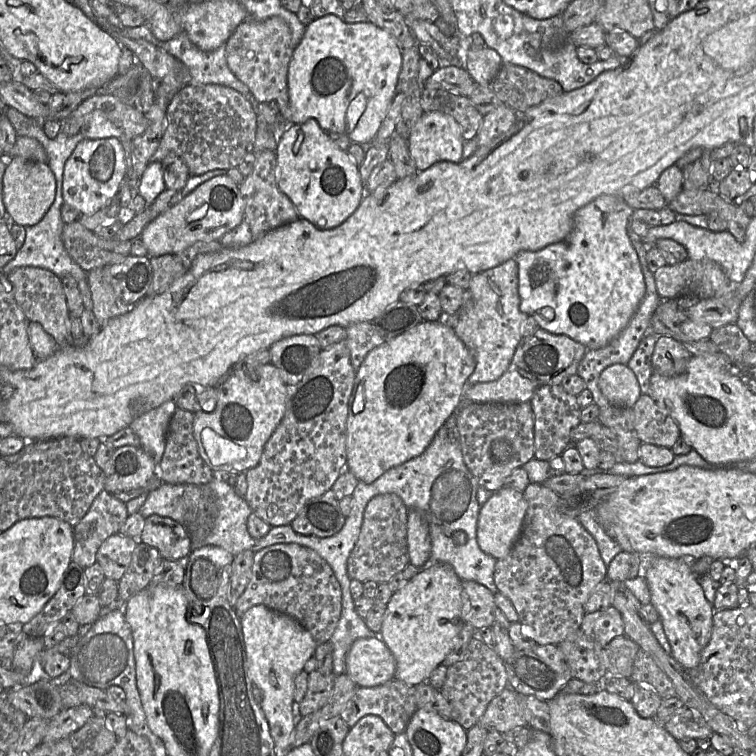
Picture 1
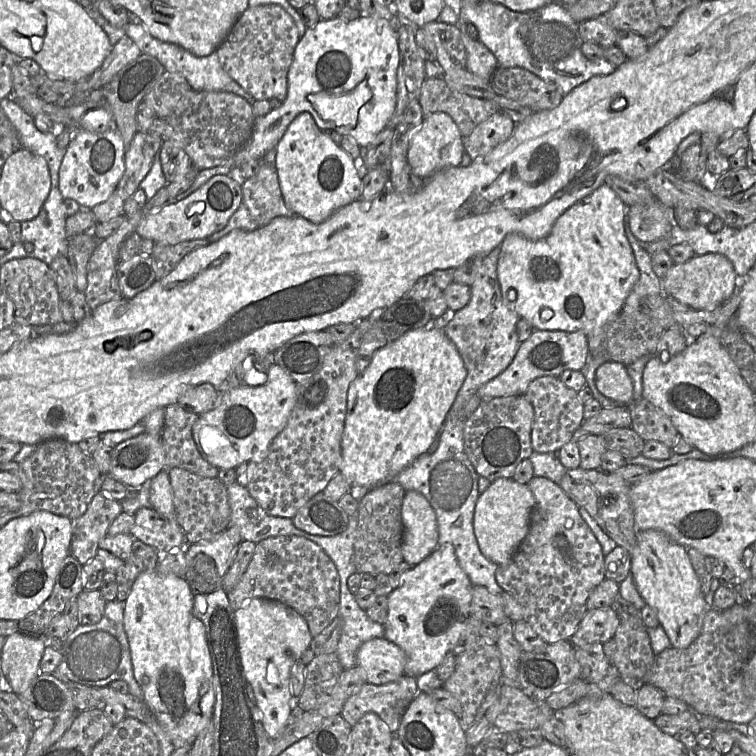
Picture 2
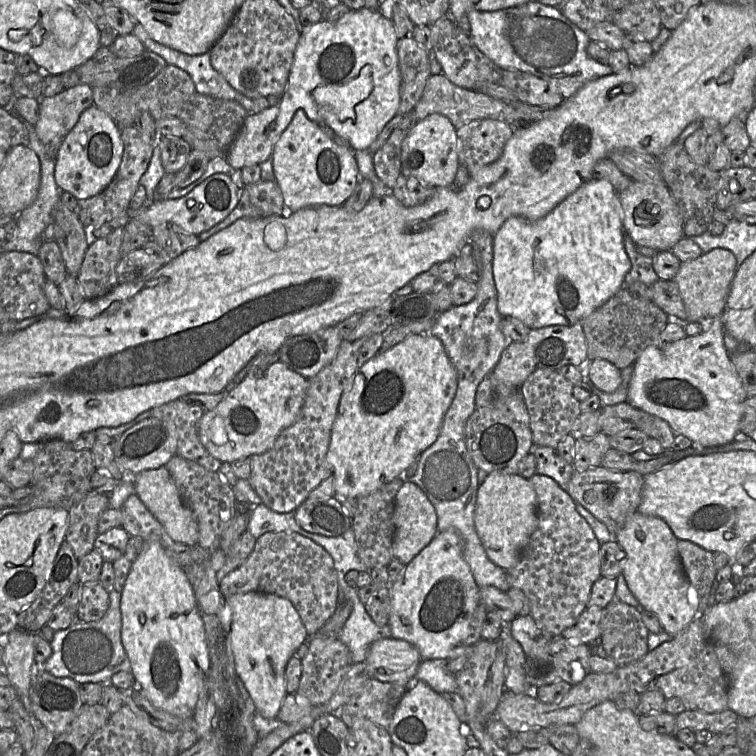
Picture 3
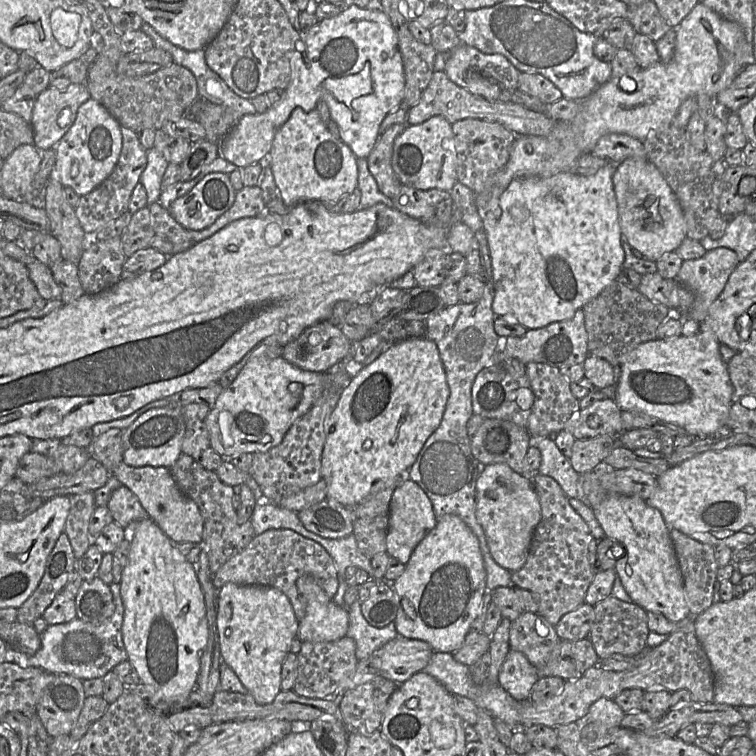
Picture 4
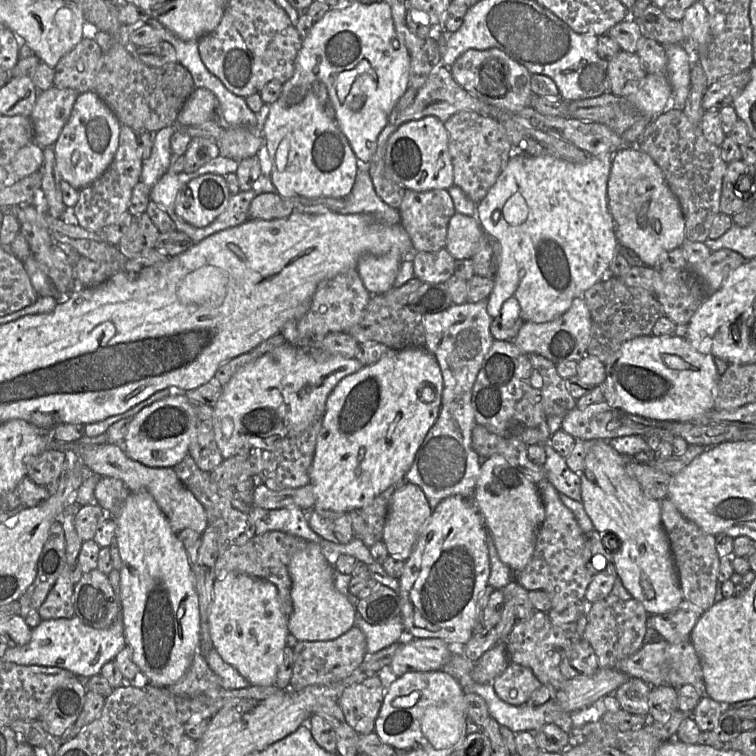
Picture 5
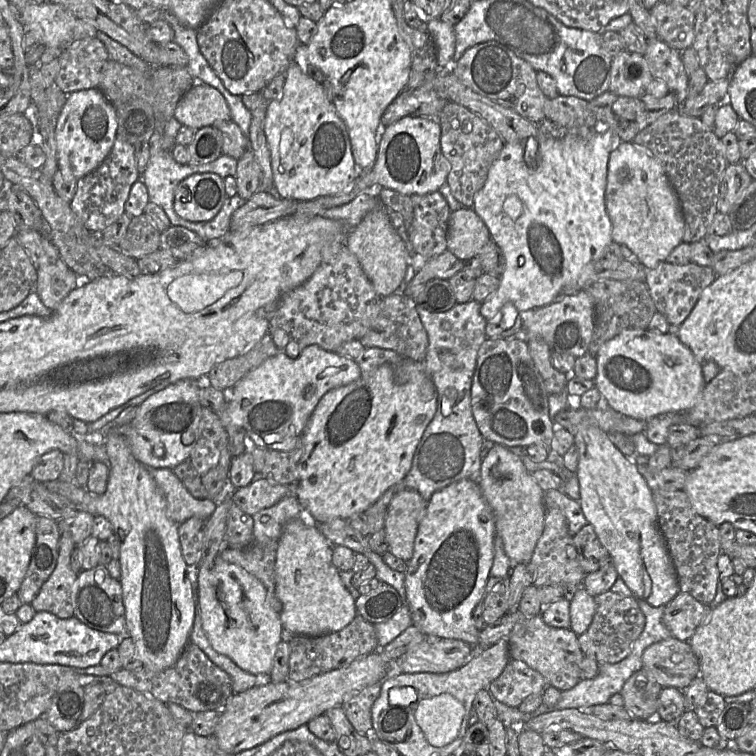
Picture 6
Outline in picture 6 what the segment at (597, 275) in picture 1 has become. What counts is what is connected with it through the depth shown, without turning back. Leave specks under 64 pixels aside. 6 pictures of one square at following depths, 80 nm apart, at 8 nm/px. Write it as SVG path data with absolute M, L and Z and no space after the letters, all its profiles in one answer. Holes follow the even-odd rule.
M542 123L537 124L540 131L536 136L538 141L538 158L533 160L525 159L525 141L507 142L504 144L498 158L491 165L484 186L475 193L473 209L487 226L491 239L501 249L505 259L505 270L500 276L500 284L497 290L491 293L481 302L480 313L487 320L495 320L500 315L502 307L510 302L519 312L528 311L534 308L547 306L562 296L563 289L571 283L576 283L588 264L604 258L607 246L613 241L612 223L608 215L605 203L605 192L607 185L608 161L610 153L623 140L611 128L604 132L598 132L593 138L585 139L573 134L551 134L541 129Z

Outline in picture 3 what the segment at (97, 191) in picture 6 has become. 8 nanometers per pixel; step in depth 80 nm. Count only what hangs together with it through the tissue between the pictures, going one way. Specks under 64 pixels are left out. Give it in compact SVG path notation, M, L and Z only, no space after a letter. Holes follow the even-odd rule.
M135 127L122 129L121 137L124 150L120 166L114 178L99 194L85 200L79 200L78 209L76 209L80 222L83 224L87 233L87 239L88 234L92 234L94 229L128 212L130 201L140 185L140 179L148 169L151 161L156 141L146 142Z

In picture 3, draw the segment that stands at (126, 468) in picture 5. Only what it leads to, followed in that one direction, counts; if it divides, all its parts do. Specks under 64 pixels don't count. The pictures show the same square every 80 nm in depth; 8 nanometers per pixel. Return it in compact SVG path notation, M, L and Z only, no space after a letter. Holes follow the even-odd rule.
M165 466L144 470L132 477L135 494L153 516L162 524L169 537L176 543L198 545L198 524L192 511L183 503L179 491Z

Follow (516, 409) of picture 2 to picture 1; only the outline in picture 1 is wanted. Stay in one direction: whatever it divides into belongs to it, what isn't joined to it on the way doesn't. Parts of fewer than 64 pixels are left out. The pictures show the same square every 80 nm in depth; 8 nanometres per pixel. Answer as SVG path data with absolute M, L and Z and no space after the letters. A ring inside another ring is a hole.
M530 402L467 403L459 408L456 427L463 459L478 485L496 492L512 471L535 457L534 413Z

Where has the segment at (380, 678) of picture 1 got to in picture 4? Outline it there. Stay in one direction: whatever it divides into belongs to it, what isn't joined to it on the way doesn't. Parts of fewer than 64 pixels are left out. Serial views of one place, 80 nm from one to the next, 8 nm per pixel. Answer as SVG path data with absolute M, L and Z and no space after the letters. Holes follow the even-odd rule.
M397 637L374 651L371 657L380 676L402 684L423 671L433 654L431 646L423 640Z

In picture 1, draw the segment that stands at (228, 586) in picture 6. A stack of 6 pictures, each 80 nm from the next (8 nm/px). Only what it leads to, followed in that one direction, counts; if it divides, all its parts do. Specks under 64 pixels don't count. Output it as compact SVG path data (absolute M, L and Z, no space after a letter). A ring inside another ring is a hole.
M264 605L251 607L240 618L245 646L248 675L258 686L263 699L260 704L268 721L270 734L279 754L291 747L297 719L293 715L294 678L304 669L308 659L314 657L316 642L298 621Z

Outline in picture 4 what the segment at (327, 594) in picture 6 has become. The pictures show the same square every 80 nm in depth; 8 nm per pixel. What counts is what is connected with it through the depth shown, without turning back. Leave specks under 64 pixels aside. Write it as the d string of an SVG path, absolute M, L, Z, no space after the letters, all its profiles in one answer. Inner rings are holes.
M311 575L300 576L296 586L306 604L305 616L298 623L298 639L302 642L332 642L346 636L349 608L335 604Z

